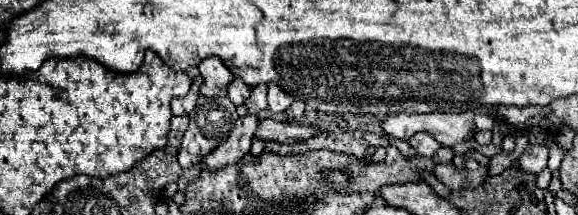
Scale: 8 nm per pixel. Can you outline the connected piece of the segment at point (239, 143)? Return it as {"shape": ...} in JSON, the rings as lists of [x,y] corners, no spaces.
{"shape":[[[247,114],[247,116],[239,118],[233,132],[229,134],[229,138],[221,146],[217,146],[209,156],[205,156],[205,160],[201,162],[199,168],[217,170],[217,168],[225,168],[229,164],[237,164],[237,160],[241,160],[245,154],[249,154],[257,126],[259,126],[259,116]]]}

